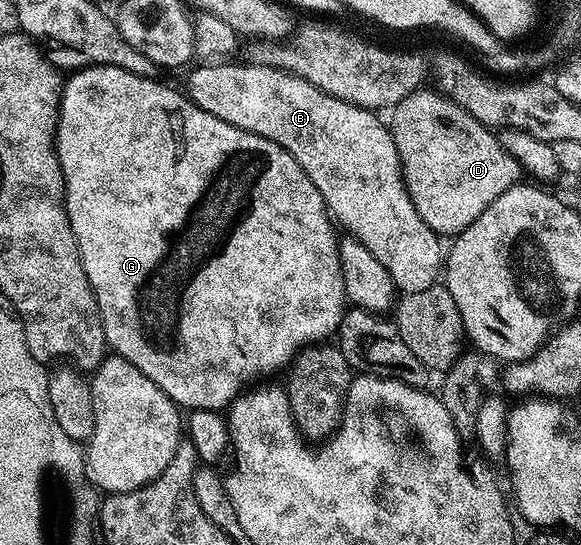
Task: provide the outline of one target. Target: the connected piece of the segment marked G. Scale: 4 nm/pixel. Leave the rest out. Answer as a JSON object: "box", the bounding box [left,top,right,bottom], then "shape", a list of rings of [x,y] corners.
{"box":[55,66,348,411],"shape":[[[86,66],[64,81],[63,99],[59,101],[59,126],[55,129],[55,151],[65,180],[67,215],[79,245],[85,276],[89,276],[99,305],[108,347],[149,376],[149,380],[168,394],[176,406],[188,411],[222,411],[251,384],[246,382],[283,365],[286,367],[303,347],[322,343],[338,331],[348,301],[342,282],[341,260],[338,259],[341,238],[331,227],[333,218],[321,192],[317,192],[317,184],[309,180],[301,164],[297,164],[285,148],[273,144],[273,140],[225,124],[225,120],[217,120],[217,116],[197,108],[186,93],[178,94],[173,87],[159,81],[116,66]]]}

